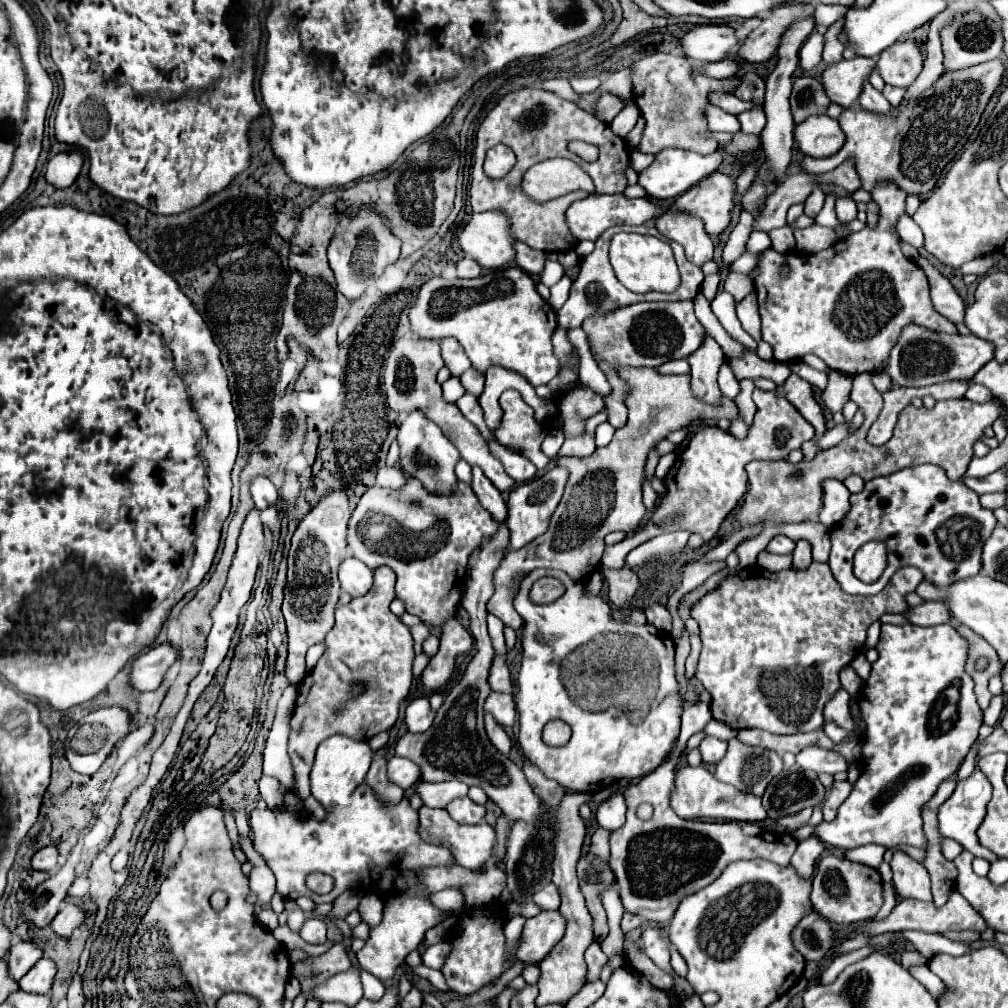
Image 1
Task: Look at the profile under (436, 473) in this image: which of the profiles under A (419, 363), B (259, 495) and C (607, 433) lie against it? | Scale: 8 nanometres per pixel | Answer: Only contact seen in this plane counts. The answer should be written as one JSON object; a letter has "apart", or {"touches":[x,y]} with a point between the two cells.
{"A":{"touches":[438,427]},"B":"apart","C":"apart"}

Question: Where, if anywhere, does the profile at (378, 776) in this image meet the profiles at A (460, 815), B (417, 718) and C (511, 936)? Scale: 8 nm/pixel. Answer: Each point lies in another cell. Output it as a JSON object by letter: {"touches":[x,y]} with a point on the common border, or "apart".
{"A":"apart","B":"apart","C":"apart"}

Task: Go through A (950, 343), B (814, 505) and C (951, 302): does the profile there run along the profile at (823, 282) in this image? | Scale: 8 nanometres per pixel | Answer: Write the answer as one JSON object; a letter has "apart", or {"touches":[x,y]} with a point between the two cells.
{"A":{"touches":[926,327]},"B":{"touches":[861,373]},"C":{"touches":[930,294]}}

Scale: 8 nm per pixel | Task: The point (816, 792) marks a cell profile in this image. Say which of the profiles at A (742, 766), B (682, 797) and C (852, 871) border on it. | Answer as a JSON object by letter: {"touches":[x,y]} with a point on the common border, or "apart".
{"A":{"touches":[769,782]},"B":{"touches":[763,807]},"C":"apart"}

